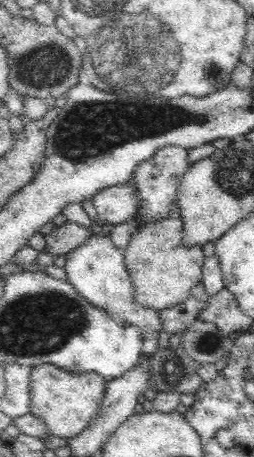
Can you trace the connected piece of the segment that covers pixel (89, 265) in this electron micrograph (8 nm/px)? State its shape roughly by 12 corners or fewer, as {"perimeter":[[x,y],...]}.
{"perimeter":[[91,234],[66,255],[67,281],[118,326],[158,349],[155,309],[135,301],[124,254]]}

